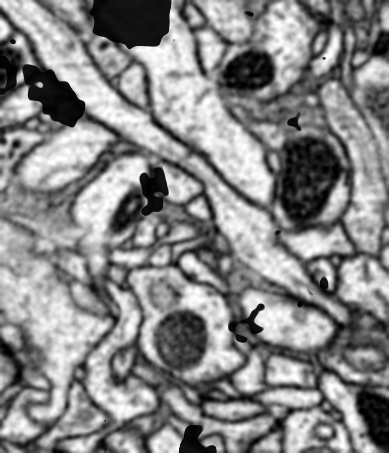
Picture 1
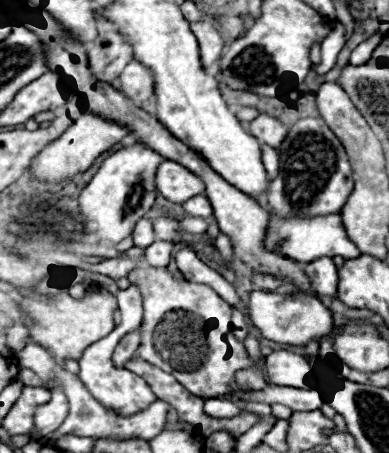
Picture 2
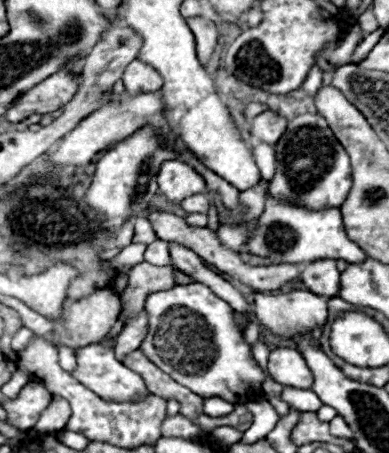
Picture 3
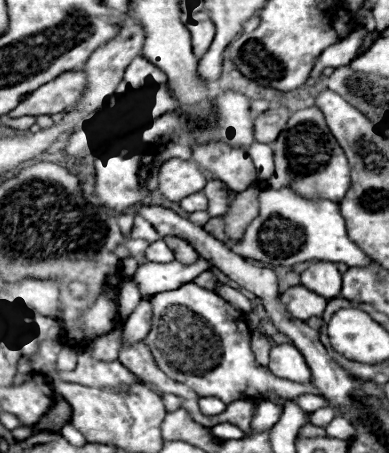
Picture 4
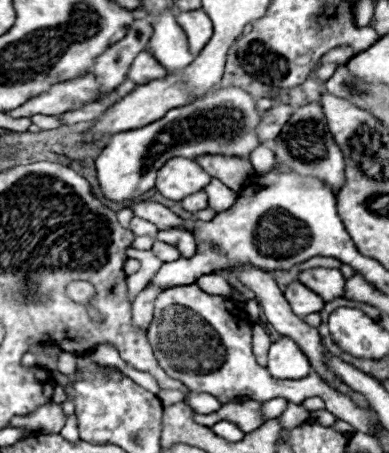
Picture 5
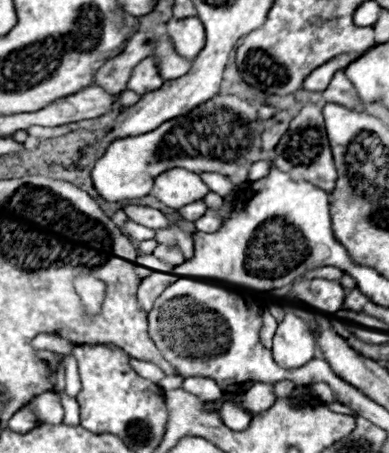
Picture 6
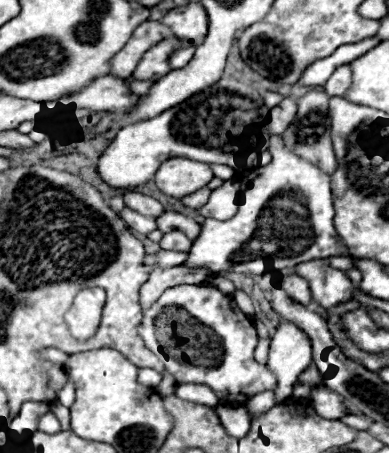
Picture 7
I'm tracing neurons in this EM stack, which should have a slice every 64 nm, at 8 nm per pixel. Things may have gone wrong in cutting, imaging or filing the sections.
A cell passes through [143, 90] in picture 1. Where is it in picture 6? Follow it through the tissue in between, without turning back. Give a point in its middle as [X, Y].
[145, 78]

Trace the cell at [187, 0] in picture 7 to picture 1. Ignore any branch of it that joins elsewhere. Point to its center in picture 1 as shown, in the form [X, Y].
[195, 18]

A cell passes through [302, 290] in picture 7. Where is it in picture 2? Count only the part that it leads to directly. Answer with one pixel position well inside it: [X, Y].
[291, 319]

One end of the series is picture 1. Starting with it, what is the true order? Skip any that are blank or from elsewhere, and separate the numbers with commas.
1, 2, 3, 4, 5, 6, 7

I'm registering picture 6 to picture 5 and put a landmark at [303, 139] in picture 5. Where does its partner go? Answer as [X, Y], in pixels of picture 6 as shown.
[299, 150]

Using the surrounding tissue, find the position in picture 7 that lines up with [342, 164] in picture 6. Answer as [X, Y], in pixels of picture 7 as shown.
[345, 154]

